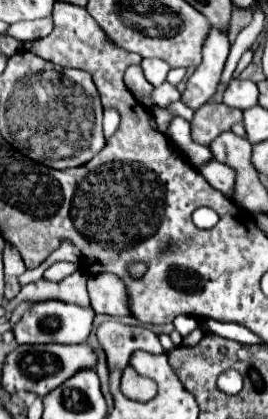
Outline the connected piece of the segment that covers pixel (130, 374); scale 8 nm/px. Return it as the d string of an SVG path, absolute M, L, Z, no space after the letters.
M132 365L126 367L122 375L122 393L136 401L150 401L156 395L156 381L150 377L140 375Z

